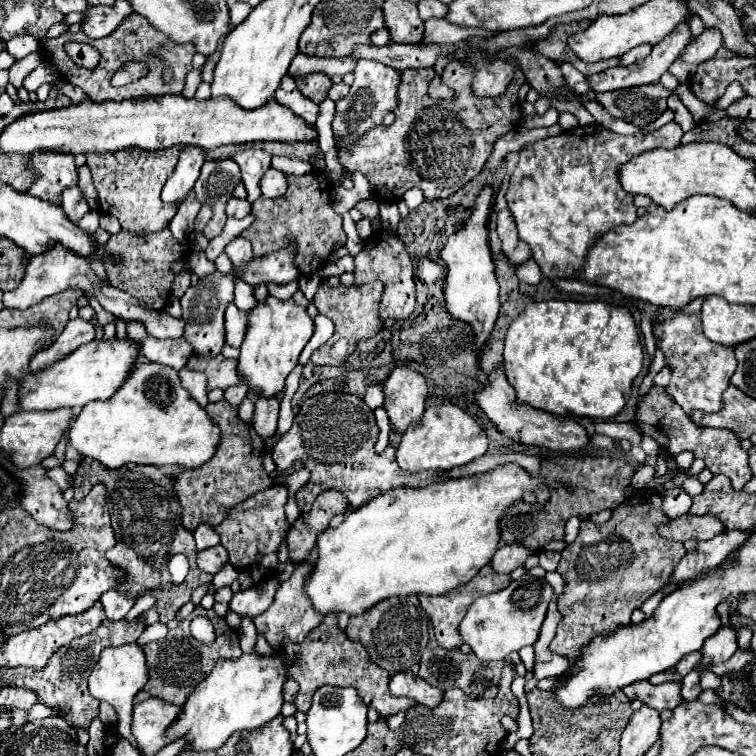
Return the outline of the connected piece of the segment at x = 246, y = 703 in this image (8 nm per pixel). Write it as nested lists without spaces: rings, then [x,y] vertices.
[[[242,655],[238,661],[220,661],[212,673],[188,695],[176,723],[166,731],[172,741],[186,739],[188,749],[208,751],[222,747],[236,731],[254,731],[274,719],[282,709],[282,685],[286,681],[286,663],[282,655],[260,657]]]

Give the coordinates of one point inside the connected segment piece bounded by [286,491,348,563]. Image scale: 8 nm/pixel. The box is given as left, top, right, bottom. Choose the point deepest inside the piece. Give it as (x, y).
(301, 536)

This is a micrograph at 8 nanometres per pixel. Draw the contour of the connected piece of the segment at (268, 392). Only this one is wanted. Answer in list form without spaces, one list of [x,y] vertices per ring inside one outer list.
[[[268,297],[250,311],[246,337],[238,357],[238,375],[248,383],[248,389],[260,391],[260,397],[274,397],[284,389],[284,379],[296,367],[312,333],[314,321],[308,317],[304,307],[298,307],[292,299],[274,301],[274,297]]]

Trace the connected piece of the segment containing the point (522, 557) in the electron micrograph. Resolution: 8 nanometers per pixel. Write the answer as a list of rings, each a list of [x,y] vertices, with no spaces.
[[[516,543],[514,545],[504,545],[492,555],[490,567],[496,567],[496,571],[500,571],[500,573],[510,573],[512,569],[524,565],[528,555],[532,555],[532,551],[522,547],[522,545],[516,545]]]

